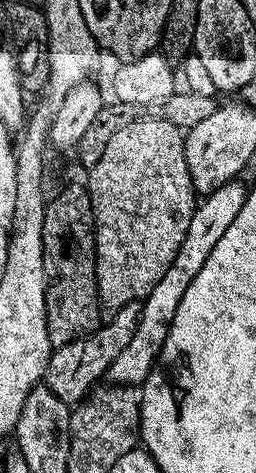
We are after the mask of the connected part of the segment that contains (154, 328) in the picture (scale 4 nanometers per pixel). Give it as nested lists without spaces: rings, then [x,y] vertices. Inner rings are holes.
[[[185,237],[182,240],[182,245],[178,248],[178,254],[170,264],[170,268],[166,270],[158,284],[144,299],[140,318],[130,344],[118,355],[106,373],[113,383],[117,385],[143,385],[156,363],[156,358],[160,354],[166,336],[169,335],[170,324],[173,323],[174,314],[178,310],[182,296],[185,295],[194,276],[198,276],[201,272],[207,257],[212,254],[216,244],[218,244],[216,240],[202,240],[202,238]]]

